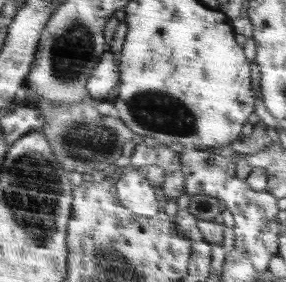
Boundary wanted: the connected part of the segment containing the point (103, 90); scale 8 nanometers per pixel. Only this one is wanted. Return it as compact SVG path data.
M111 50L101 56L95 70L88 78L88 92L91 99L96 102L112 98L114 90L119 84L119 65L113 57Z

